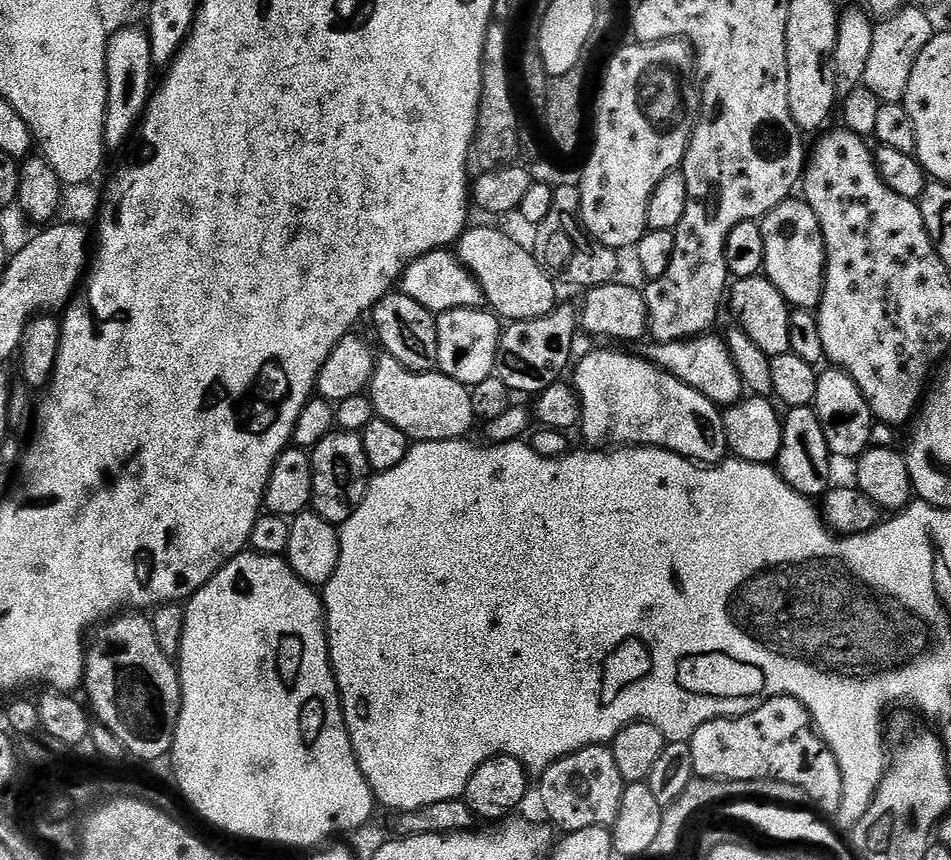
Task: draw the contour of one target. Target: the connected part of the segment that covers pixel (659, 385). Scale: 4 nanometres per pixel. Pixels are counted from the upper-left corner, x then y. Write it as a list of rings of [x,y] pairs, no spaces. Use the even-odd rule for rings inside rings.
[[[604,348],[584,356],[575,365],[570,383],[580,396],[580,422],[578,432],[584,435],[588,446],[651,446],[666,448],[686,456],[704,466],[715,466],[725,459],[728,439],[724,429],[724,414],[721,405],[715,404],[698,390],[686,386],[669,372],[657,368],[643,355],[631,356],[628,352],[611,352]]]

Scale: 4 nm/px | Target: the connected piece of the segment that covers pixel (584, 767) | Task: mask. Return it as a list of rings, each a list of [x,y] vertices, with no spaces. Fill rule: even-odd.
[[[611,747],[579,748],[561,760],[555,760],[548,769],[539,773],[538,780],[540,780],[540,804],[544,807],[545,814],[565,833],[586,827],[611,826],[618,818],[625,782],[622,774],[618,774],[618,765],[614,763]]]

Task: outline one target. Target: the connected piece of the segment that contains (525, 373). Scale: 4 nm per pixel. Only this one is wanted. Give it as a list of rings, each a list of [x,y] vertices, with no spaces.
[[[563,306],[542,318],[511,321],[500,333],[495,375],[506,382],[509,393],[539,394],[556,384],[569,371],[573,363],[572,347],[576,344],[576,332],[578,333],[577,313]]]

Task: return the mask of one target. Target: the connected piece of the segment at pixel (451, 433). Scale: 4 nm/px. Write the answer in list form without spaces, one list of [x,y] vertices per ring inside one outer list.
[[[384,354],[377,359],[376,372],[366,389],[373,413],[379,419],[398,426],[413,441],[459,440],[467,437],[478,417],[472,405],[469,385],[445,376],[439,370],[412,372],[402,362]]]

